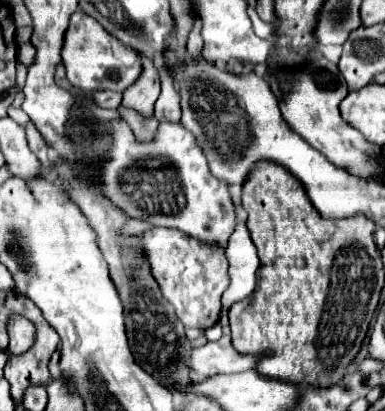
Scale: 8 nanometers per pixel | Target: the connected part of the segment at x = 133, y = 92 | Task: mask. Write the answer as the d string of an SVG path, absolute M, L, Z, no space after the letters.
M142 57L142 73L136 79L134 85L130 85L124 91L124 107L132 107L138 113L150 117L154 113L154 103L160 95L160 79L158 79L158 69L150 59Z

